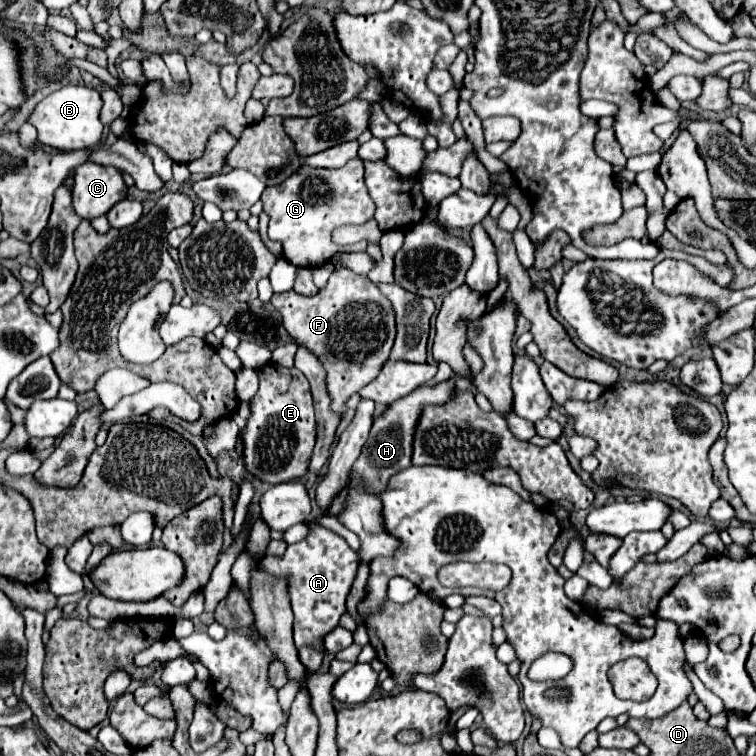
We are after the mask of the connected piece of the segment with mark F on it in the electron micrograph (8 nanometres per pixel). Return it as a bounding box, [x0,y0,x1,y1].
[272,268,396,418]

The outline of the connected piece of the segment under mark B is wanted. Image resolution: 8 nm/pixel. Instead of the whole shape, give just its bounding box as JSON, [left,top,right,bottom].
[26,86,102,152]

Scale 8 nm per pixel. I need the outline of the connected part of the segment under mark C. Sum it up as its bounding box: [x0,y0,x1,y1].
[72,162,128,218]

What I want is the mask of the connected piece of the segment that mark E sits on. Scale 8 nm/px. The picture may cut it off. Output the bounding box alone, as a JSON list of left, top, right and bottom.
[240,364,316,484]

